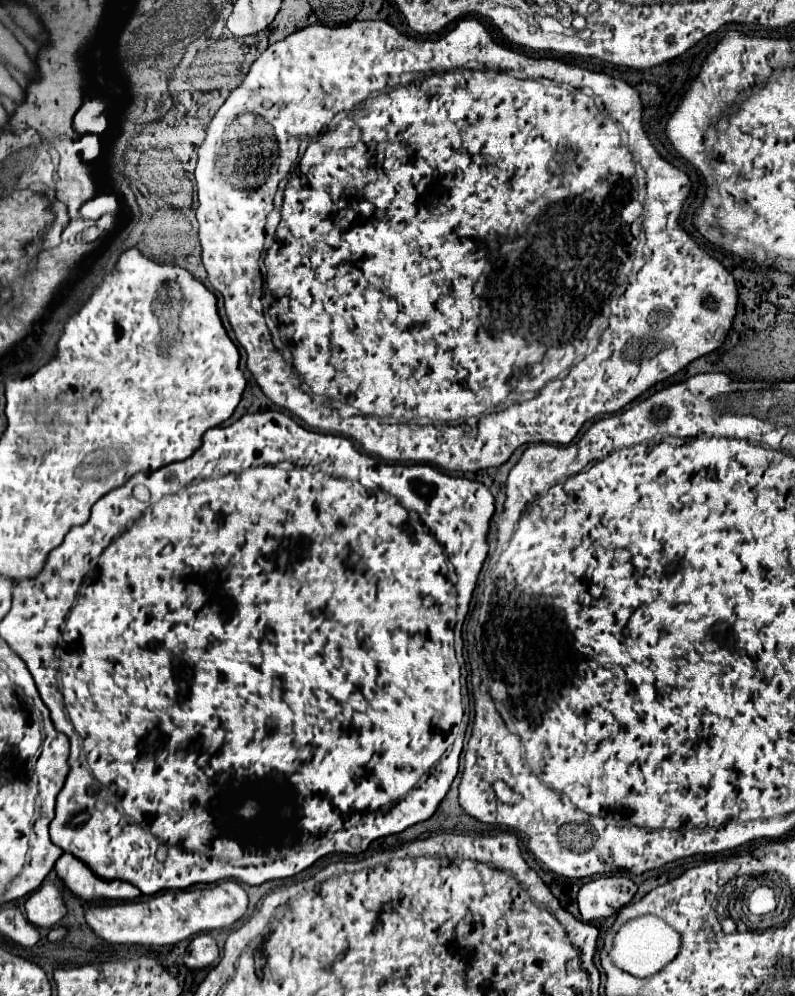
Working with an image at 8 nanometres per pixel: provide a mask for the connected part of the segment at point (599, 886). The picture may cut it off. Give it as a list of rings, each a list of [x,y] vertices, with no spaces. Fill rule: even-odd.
[[[600,876],[580,888],[580,916],[584,922],[614,916],[634,898],[634,894],[636,884],[628,876]]]

